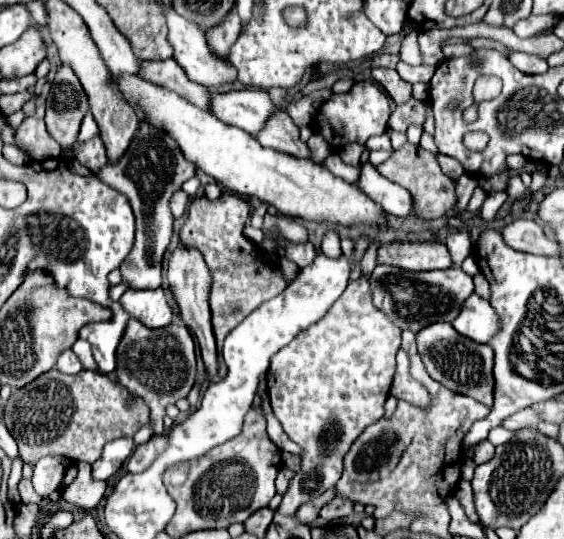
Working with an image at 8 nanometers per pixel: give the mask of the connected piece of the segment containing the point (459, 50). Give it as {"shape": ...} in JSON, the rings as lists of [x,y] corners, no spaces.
{"shape":[[[464,42],[446,44],[442,47],[442,52],[446,59],[457,58],[459,56],[470,56],[474,50]]]}

